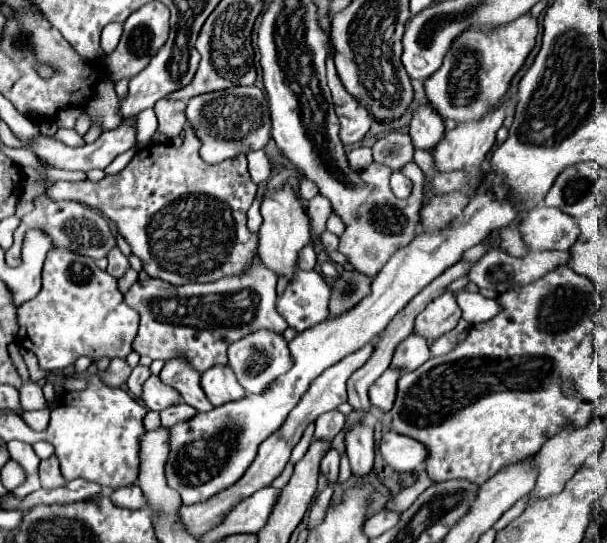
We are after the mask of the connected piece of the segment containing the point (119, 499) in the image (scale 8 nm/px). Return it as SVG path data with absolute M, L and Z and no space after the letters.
M138 485L116 487L112 491L112 501L114 501L114 505L126 507L126 509L140 509L140 507L144 507L144 495L140 493Z

